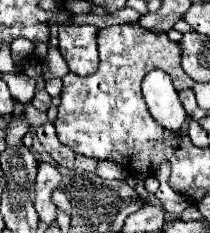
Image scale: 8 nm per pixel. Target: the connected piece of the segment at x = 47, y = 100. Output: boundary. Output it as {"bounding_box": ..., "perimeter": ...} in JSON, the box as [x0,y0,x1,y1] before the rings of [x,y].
{"bounding_box":[31,88,52,112],"perimeter":[[[45,88],[38,89],[31,104],[40,111],[47,112],[52,106],[52,98],[45,91]]]}

